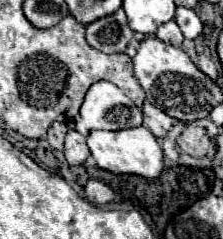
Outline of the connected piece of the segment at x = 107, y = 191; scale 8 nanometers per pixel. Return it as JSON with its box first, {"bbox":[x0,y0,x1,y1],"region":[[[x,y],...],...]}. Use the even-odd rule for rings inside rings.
{"bbox":[85,178,115,206],"region":[[[91,178],[85,184],[85,194],[97,206],[105,206],[105,204],[113,202],[113,198],[115,198],[115,192],[107,184],[103,184],[101,180],[95,180],[95,178]]]}

